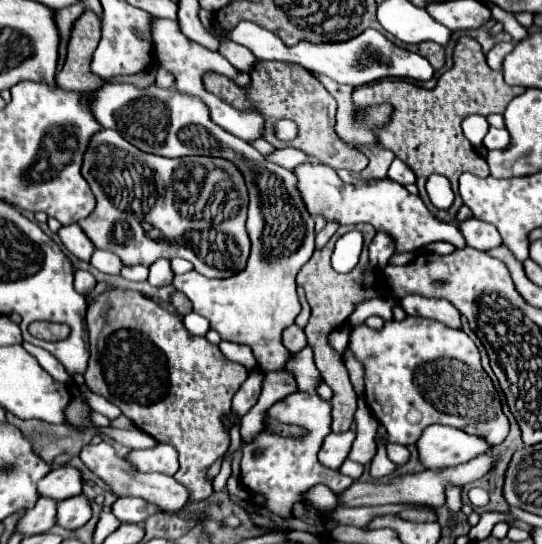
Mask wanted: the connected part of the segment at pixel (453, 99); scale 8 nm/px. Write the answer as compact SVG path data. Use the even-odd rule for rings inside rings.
M462 37L454 49L454 67L446 71L434 89L418 87L410 81L378 81L374 85L364 85L354 91L354 103L358 107L366 107L372 103L390 103L394 107L394 115L388 127L378 131L378 141L396 153L398 159L402 159L418 177L416 185L420 189L420 197L428 209L444 221L452 221L456 211L462 207L462 199L458 197L458 177L464 171L474 173L476 177L488 177L488 163L484 157L480 157L470 141L462 135L462 119L480 113L504 113L506 105L514 95L520 95L524 87L510 87L504 83L502 73L492 71L486 63L486 57L482 53L482 47L472 37ZM432 173L440 173L448 177L454 191L454 203L448 209L436 209L426 191L426 181Z

